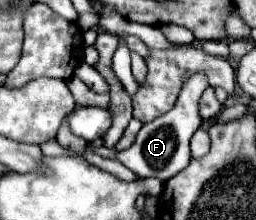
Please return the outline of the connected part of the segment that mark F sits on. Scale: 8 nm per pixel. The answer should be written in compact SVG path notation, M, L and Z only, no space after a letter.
M194 74L194 78L188 78L186 84L182 86L182 92L178 96L176 106L170 112L158 116L156 120L144 124L142 130L138 132L138 136L136 136L136 142L128 150L118 152L118 160L126 168L130 168L138 178L150 178L150 176L154 176L154 178L166 182L174 174L182 172L190 164L190 160L192 160L190 138L192 138L192 134L202 124L198 108L200 108L200 96L202 96L202 92L206 88L208 88L206 76Z

